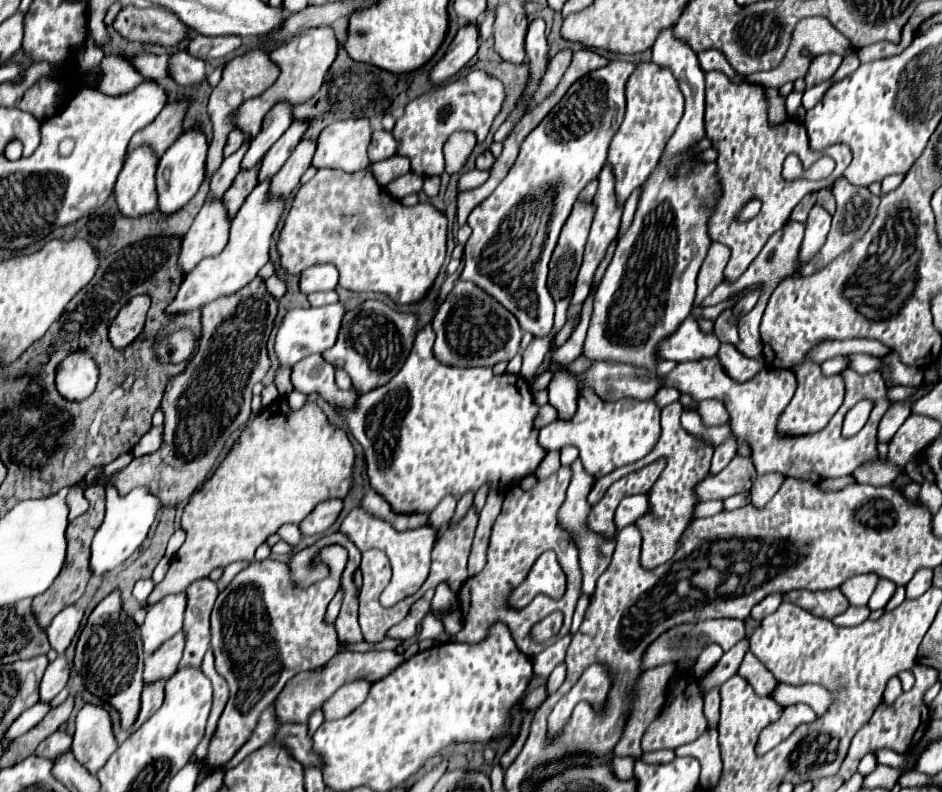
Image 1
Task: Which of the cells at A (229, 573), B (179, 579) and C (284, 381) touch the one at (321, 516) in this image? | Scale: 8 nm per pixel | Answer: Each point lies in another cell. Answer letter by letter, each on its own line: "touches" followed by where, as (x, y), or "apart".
A: apart
B: touches (317, 505)
C: apart

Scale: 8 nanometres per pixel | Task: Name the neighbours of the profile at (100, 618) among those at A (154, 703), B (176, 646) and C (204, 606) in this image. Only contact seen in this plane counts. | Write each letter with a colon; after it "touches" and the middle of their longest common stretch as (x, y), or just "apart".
A: touches (140, 707)
B: touches (143, 669)
C: apart

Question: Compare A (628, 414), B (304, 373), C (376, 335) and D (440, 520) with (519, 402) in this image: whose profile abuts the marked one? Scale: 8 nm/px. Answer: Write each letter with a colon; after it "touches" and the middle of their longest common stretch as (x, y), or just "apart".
A: touches (538, 443)
B: touches (354, 408)
C: touches (398, 370)
D: touches (442, 498)

